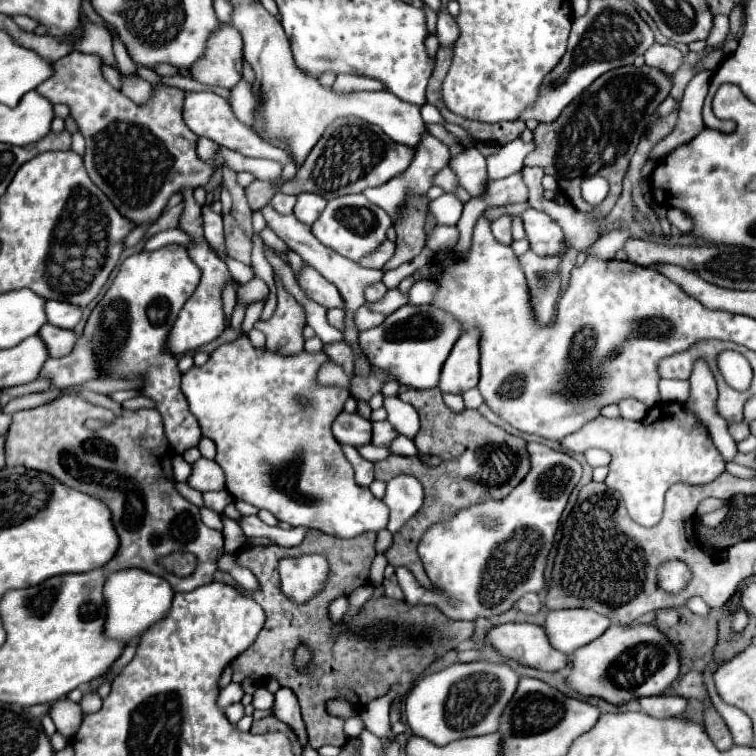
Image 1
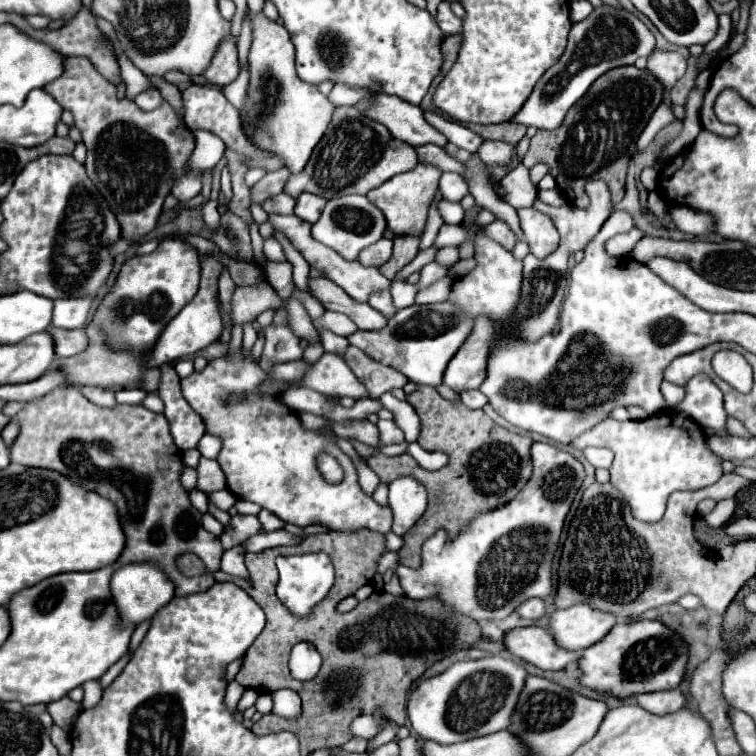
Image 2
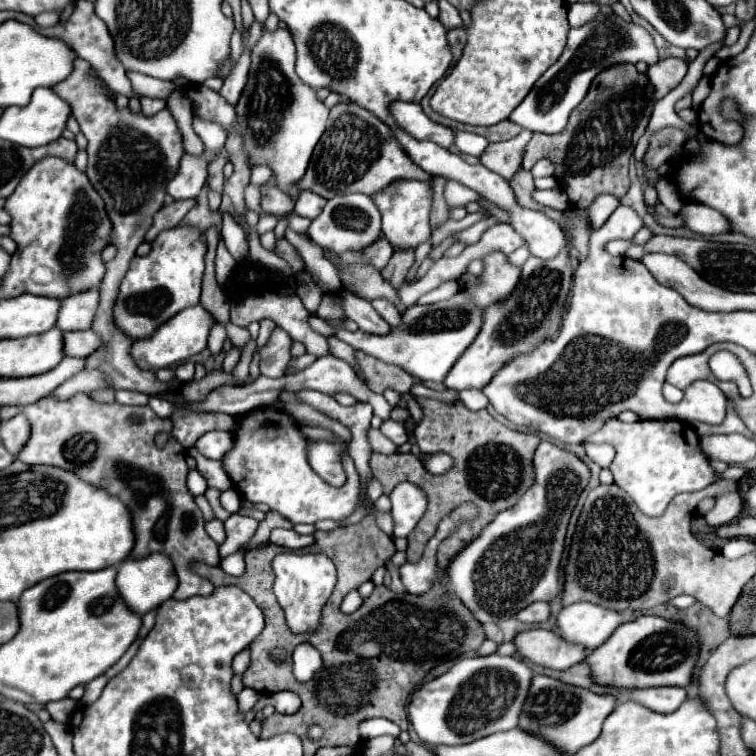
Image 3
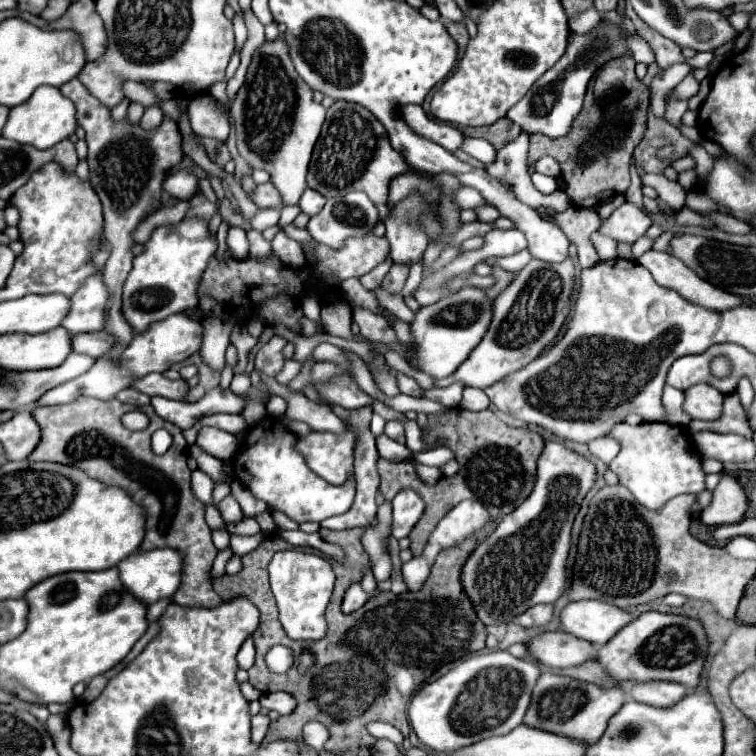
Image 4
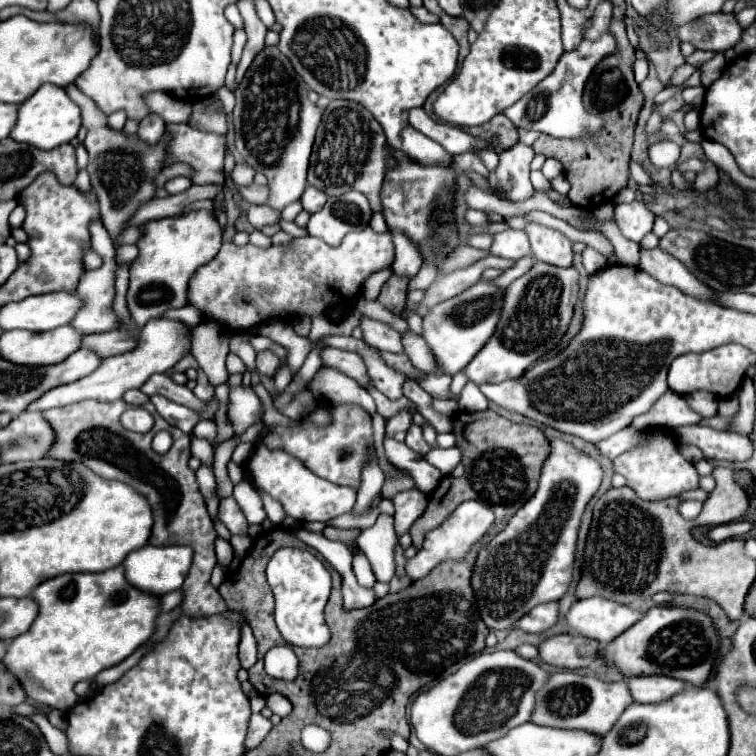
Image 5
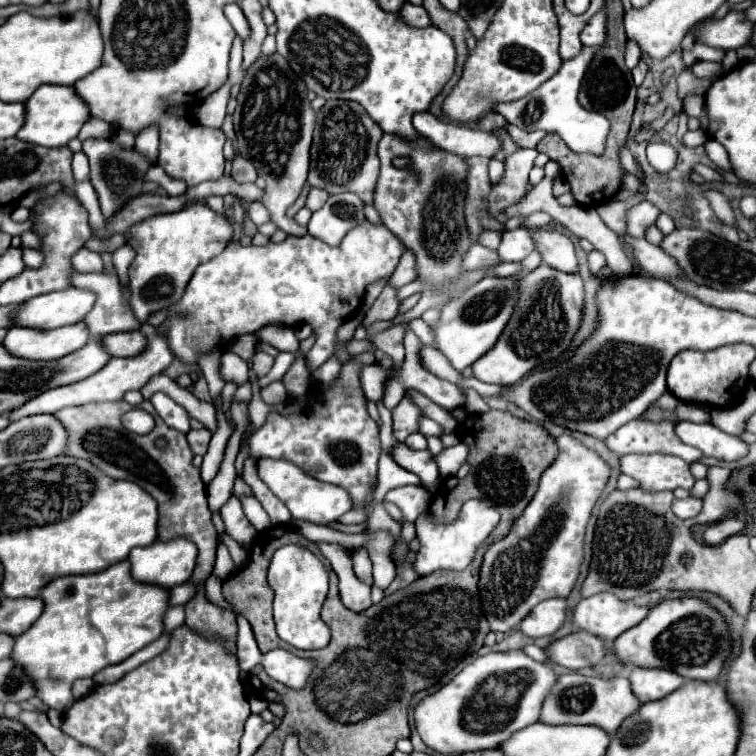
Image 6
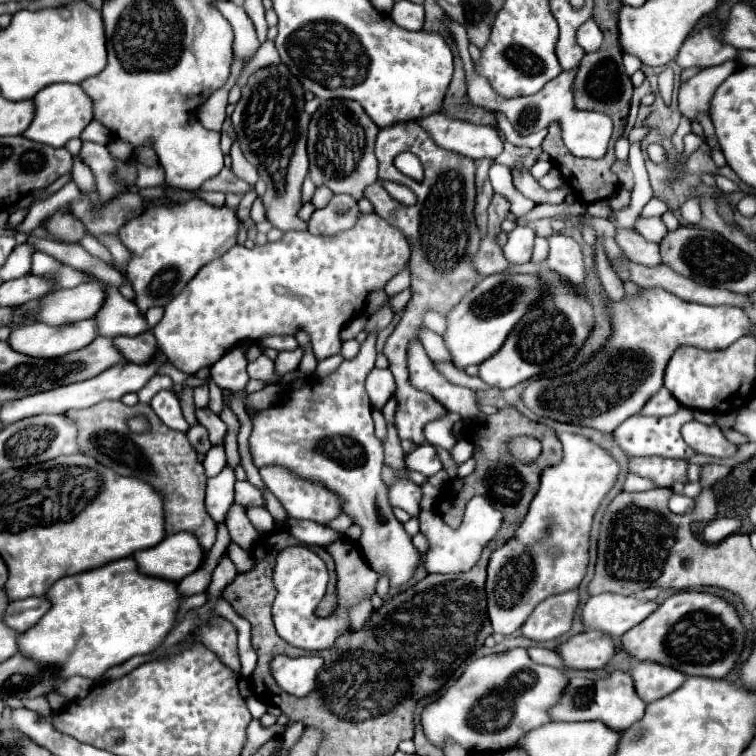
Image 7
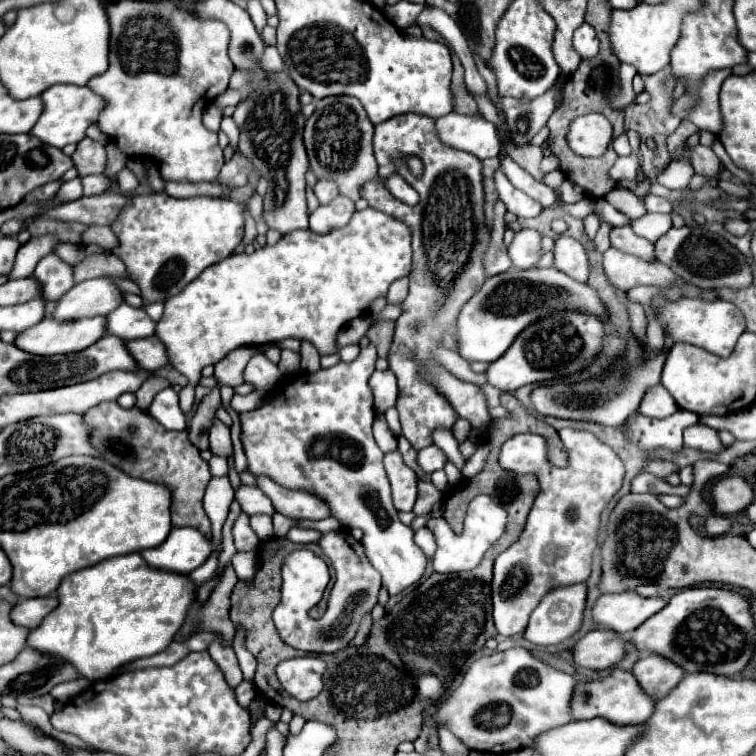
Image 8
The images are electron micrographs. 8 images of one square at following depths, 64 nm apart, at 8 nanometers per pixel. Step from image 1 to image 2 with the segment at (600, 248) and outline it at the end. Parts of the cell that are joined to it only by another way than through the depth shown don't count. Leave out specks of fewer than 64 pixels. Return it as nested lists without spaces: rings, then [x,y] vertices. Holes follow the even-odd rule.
[[[634,228],[628,234],[618,234],[608,240],[605,243],[605,250],[610,256],[622,257],[624,254],[628,254],[634,248],[634,244],[638,244],[638,240],[642,240],[642,238],[644,238],[644,232]]]

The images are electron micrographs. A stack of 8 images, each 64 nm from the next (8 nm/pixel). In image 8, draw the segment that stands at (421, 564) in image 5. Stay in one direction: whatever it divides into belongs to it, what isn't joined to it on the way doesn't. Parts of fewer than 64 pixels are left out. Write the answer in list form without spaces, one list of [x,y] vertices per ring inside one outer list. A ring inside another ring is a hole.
[[[478,495],[468,504],[466,520],[464,520],[464,532],[456,536],[452,528],[446,524],[444,518],[436,518],[428,522],[428,528],[432,528],[436,536],[436,556],[432,558],[434,570],[440,574],[459,574],[466,572],[480,564],[484,552],[498,540],[498,536],[504,534],[504,508],[496,504],[491,496]]]

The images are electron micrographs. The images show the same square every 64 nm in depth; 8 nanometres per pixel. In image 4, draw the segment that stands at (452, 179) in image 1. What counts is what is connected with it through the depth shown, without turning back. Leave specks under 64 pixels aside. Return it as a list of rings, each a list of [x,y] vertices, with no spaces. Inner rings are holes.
[[[466,186],[456,192],[456,202],[458,202],[462,208],[478,208],[478,206],[486,206],[486,204],[488,204],[478,190],[466,188]]]

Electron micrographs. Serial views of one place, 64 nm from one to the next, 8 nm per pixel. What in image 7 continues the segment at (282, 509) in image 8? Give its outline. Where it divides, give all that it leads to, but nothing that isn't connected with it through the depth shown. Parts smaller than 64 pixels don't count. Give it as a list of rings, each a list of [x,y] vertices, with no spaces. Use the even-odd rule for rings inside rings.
[[[262,468],[260,476],[290,518],[326,524],[340,514],[340,498],[320,484],[296,480],[286,468]]]

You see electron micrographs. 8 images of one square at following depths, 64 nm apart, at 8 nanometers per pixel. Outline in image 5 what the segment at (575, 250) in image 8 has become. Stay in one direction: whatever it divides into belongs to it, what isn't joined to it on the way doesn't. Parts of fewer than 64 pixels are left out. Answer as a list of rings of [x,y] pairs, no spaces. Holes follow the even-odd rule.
[[[528,224],[526,234],[530,238],[532,254],[536,260],[560,268],[572,266],[572,258],[574,258],[572,242],[562,232],[540,224]]]

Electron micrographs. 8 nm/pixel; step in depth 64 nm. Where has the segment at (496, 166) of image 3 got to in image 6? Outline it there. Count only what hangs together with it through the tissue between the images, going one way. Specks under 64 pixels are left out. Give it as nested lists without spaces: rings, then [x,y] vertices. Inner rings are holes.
[[[520,148],[518,152],[506,158],[504,182],[498,186],[492,186],[492,192],[488,196],[488,216],[490,218],[498,218],[500,214],[504,214],[508,206],[516,204],[526,194],[528,172],[532,170],[536,156],[538,156],[538,150]]]

